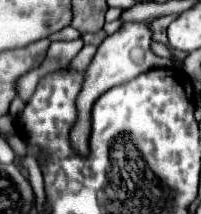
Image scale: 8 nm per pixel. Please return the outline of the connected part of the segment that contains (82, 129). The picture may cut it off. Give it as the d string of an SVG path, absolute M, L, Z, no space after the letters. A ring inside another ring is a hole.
M126 22L122 26L122 30L118 30L116 34L108 36L100 46L98 52L94 54L90 66L84 70L84 82L76 100L76 108L78 108L78 120L74 122L72 130L70 130L70 144L74 148L74 152L78 152L78 156L88 156L88 138L90 138L90 112L94 102L98 100L100 94L104 94L106 90L120 86L124 82L134 80L138 74L150 70L150 68L166 68L172 66L170 60L164 60L160 56L156 56L150 50L150 42L152 42L152 30L148 24L144 22Z

